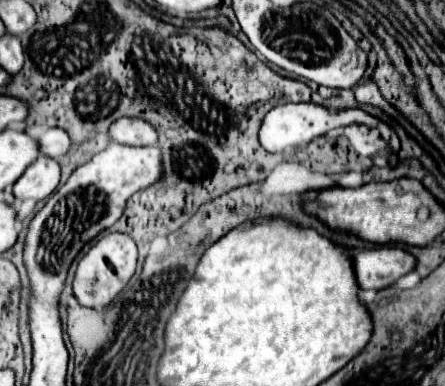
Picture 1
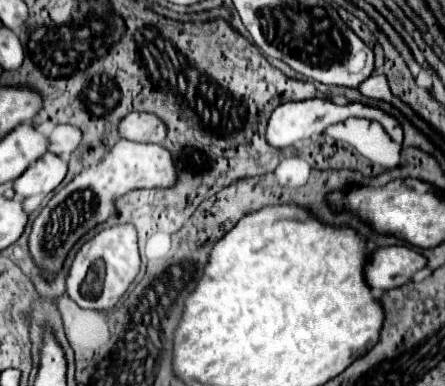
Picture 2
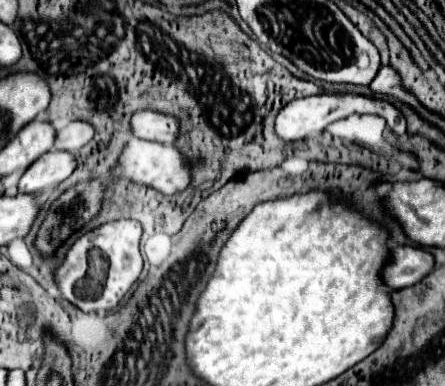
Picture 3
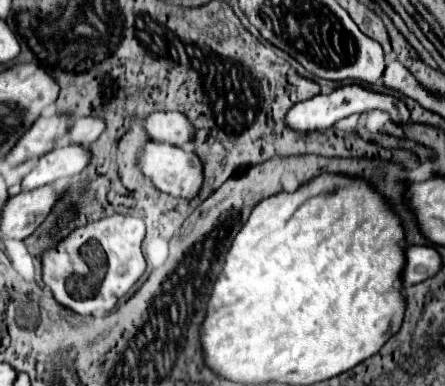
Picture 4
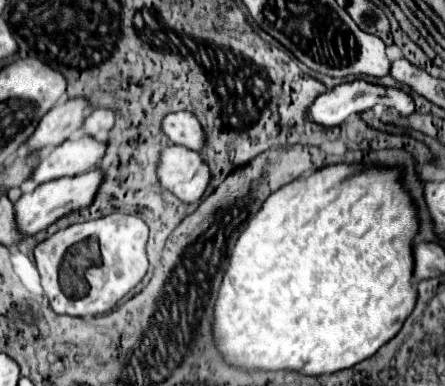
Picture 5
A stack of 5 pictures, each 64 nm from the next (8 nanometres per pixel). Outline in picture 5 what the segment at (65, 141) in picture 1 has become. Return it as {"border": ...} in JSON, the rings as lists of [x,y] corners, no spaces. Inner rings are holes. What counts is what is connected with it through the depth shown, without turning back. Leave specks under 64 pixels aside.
{"border":[[[96,108],[94,112],[90,112],[84,118],[82,134],[92,136],[96,140],[106,140],[106,136],[108,136],[112,126],[114,126],[114,112],[112,110],[104,110],[104,108]]]}

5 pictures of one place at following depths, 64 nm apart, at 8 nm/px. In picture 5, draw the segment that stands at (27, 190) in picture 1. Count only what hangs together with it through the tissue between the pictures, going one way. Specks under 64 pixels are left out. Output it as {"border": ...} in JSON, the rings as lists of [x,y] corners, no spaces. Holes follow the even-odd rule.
{"border":[[[90,136],[70,138],[42,158],[40,166],[32,172],[30,180],[34,184],[44,184],[48,180],[84,174],[94,168],[94,164],[104,156],[104,150],[106,144]]]}

